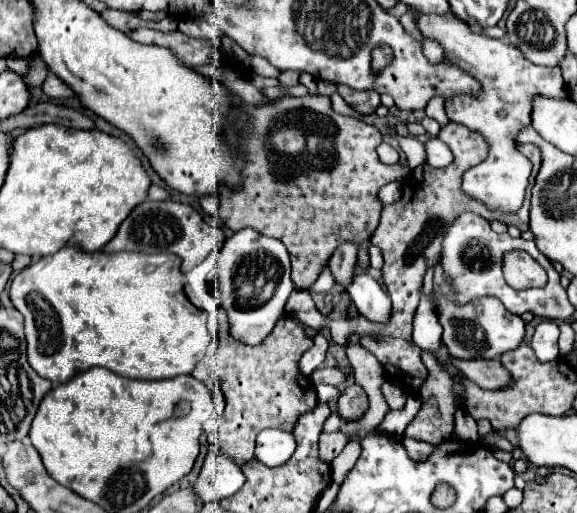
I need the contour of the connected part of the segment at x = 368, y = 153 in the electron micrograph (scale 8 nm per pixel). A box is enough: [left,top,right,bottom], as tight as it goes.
[218,96,412,290]

